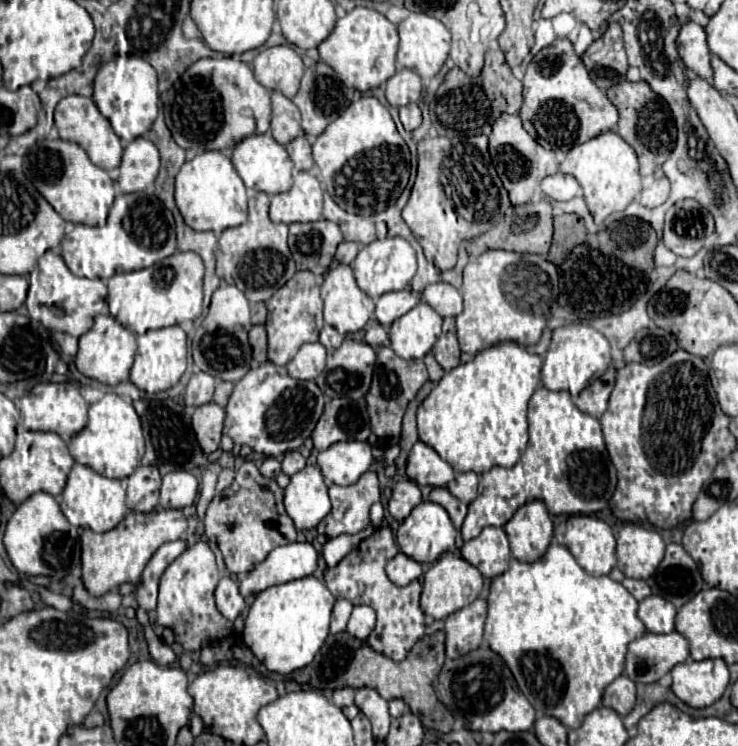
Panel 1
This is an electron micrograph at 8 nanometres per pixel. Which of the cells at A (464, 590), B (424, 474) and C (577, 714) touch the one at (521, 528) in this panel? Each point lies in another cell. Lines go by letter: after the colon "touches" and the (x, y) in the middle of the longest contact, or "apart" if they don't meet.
A: apart
B: apart
C: touches (531, 561)

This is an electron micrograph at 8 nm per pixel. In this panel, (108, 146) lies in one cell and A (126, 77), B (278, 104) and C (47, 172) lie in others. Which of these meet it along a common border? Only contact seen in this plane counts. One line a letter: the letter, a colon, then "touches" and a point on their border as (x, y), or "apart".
A: touches (107, 120)
B: apart
C: touches (86, 153)

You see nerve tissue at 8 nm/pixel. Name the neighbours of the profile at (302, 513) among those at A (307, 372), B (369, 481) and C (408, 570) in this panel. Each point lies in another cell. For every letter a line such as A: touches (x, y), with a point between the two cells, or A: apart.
A: apart
B: touches (331, 504)
C: apart

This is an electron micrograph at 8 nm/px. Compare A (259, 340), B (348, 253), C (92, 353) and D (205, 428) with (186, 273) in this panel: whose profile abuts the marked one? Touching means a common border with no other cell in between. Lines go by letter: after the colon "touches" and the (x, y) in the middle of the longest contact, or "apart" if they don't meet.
A: apart
B: apart
C: touches (122, 325)
D: apart

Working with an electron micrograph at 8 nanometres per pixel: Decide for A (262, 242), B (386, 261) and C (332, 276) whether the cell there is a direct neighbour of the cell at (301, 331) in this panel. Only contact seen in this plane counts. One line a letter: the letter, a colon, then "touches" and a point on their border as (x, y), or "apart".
A: touches (280, 286)
B: apart
C: touches (322, 300)

